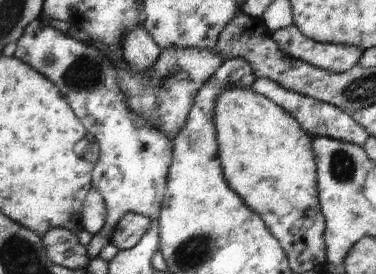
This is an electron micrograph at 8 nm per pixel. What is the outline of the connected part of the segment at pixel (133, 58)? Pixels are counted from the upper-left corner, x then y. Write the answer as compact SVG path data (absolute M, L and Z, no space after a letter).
M141 26L127 28L127 32L121 36L121 57L131 72L149 72L159 52L159 46Z

